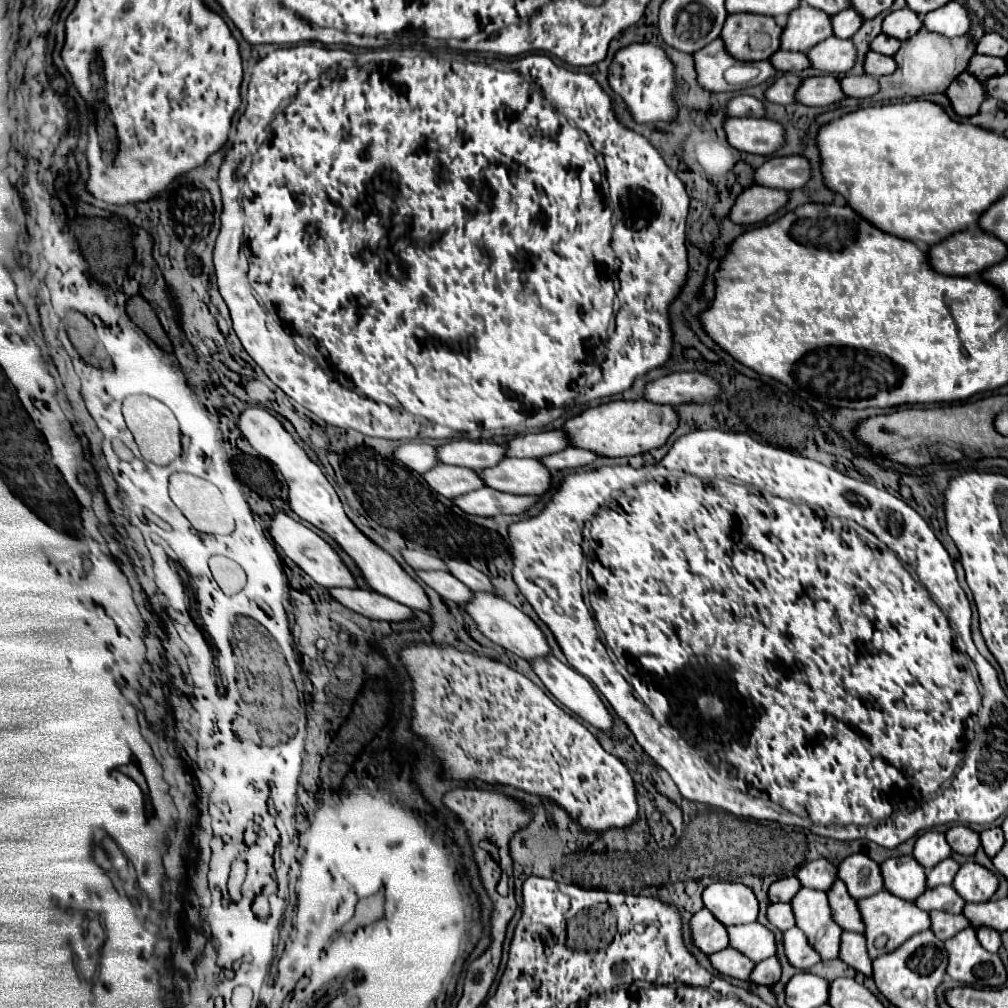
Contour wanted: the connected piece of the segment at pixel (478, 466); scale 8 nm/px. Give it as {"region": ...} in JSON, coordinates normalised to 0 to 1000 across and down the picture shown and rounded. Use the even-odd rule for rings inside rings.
{"region":[[[453,436],[441,441],[434,441],[432,449],[434,449],[434,457],[439,461],[453,461],[453,463],[477,467],[481,463],[489,463],[489,459],[499,455],[501,443],[485,438]]]}

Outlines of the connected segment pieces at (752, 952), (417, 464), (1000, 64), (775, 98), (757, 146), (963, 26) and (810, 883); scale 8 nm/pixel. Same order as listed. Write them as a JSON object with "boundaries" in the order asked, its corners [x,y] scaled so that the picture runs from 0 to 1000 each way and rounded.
{"boundaries":[[[[753,916],[721,920],[721,928],[723,928],[723,939],[731,941],[749,955],[769,947],[769,930],[763,922],[759,922]]],[[[400,439],[390,447],[390,455],[414,469],[422,469],[434,461],[430,459],[430,443],[422,439]]],[[[965,55],[961,59],[961,64],[957,68],[963,74],[969,74],[969,78],[977,80],[985,74],[997,72],[997,61],[993,57],[977,57],[977,55]]],[[[789,72],[773,74],[767,84],[759,90],[759,98],[773,104],[787,102],[787,90],[791,90],[791,82],[795,82],[795,76]]],[[[721,116],[717,122],[721,142],[731,150],[765,154],[779,140],[779,128],[771,120],[747,116]]],[[[941,1],[939,5],[936,5],[930,11],[924,11],[916,17],[916,29],[934,33],[938,37],[957,35],[957,33],[961,33],[961,27],[963,27],[963,21],[959,17],[959,11],[947,1]]],[[[811,852],[811,854],[797,858],[789,870],[793,872],[795,880],[820,884],[822,876],[826,876],[830,872],[830,860],[824,858],[820,852]]]]}

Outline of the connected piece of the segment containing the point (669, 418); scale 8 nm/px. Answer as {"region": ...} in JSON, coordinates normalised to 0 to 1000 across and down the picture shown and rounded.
{"region":[[[640,396],[632,398],[606,398],[592,404],[584,404],[570,414],[564,414],[559,420],[559,428],[566,439],[566,443],[582,445],[598,453],[624,453],[636,451],[646,445],[660,441],[662,434],[672,424],[672,410],[664,402],[640,400]]]}

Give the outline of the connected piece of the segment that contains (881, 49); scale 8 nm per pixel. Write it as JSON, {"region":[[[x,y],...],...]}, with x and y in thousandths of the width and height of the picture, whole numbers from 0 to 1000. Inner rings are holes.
{"region":[[[874,33],[874,35],[870,35],[870,37],[864,41],[864,51],[874,53],[874,55],[888,55],[892,45],[894,45],[894,41],[890,41],[890,39]]]}

